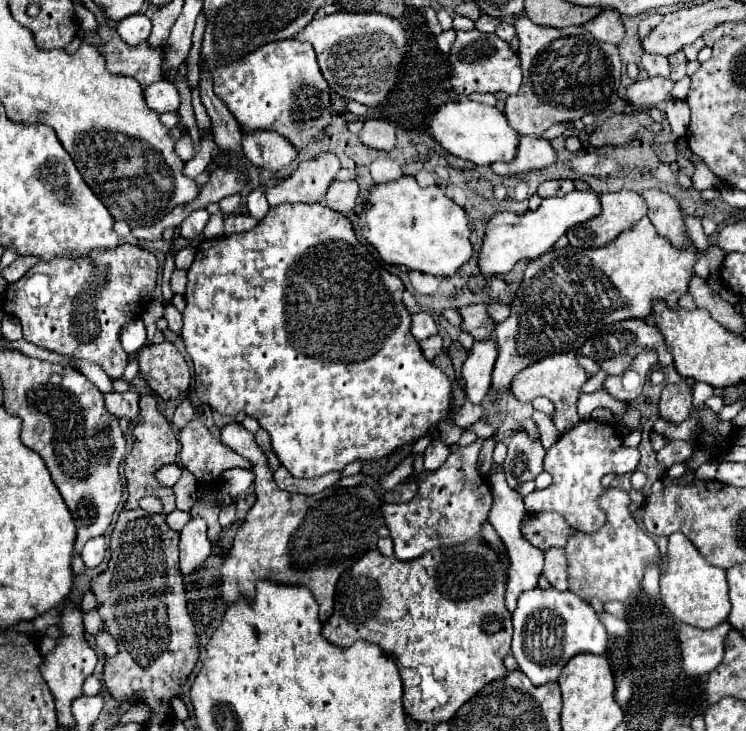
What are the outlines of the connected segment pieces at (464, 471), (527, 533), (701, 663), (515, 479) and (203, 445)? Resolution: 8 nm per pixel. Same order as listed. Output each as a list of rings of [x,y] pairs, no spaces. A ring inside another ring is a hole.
[[[482,439],[460,447],[456,453],[450,453],[440,469],[428,473],[426,479],[420,481],[418,493],[408,503],[384,505],[386,527],[390,529],[394,553],[398,559],[410,561],[442,545],[458,545],[468,539],[482,539],[480,525],[488,517],[492,493],[486,479],[478,473],[476,459],[480,445]]]
[[[528,513],[528,521],[522,525],[522,537],[546,551],[550,547],[564,547],[568,537],[576,533],[564,517],[558,513]]]
[[[720,623],[712,629],[698,629],[683,624],[679,630],[682,667],[686,677],[702,677],[720,665],[724,657],[724,639],[730,631],[728,623]]]
[[[516,431],[508,443],[508,457],[504,461],[506,481],[516,489],[524,481],[532,481],[542,473],[544,447],[540,439],[532,439],[528,431]]]
[[[192,419],[182,427],[178,437],[182,443],[182,465],[198,479],[198,483],[216,487],[222,471],[232,467],[250,467],[244,457],[238,457],[230,447],[222,445],[222,441],[216,439],[198,419]]]

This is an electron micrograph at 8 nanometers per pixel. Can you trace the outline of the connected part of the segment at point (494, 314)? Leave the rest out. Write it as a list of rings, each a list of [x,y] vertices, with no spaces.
[[[492,303],[490,305],[490,317],[496,321],[496,323],[502,323],[506,321],[510,315],[510,307],[504,305],[504,303]]]

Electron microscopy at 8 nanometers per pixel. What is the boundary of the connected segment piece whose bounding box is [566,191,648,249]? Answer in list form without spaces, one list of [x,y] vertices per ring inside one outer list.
[[[602,193],[602,215],[598,215],[598,219],[594,221],[572,227],[566,237],[570,241],[570,247],[606,247],[618,235],[632,229],[646,215],[646,211],[646,203],[638,193]]]

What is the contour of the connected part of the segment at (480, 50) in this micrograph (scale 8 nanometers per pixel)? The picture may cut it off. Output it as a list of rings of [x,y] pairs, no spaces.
[[[456,31],[456,41],[450,51],[452,63],[452,87],[466,97],[470,93],[518,93],[522,85],[522,67],[520,57],[512,51],[510,43],[496,37],[496,33],[480,33],[480,31]]]

